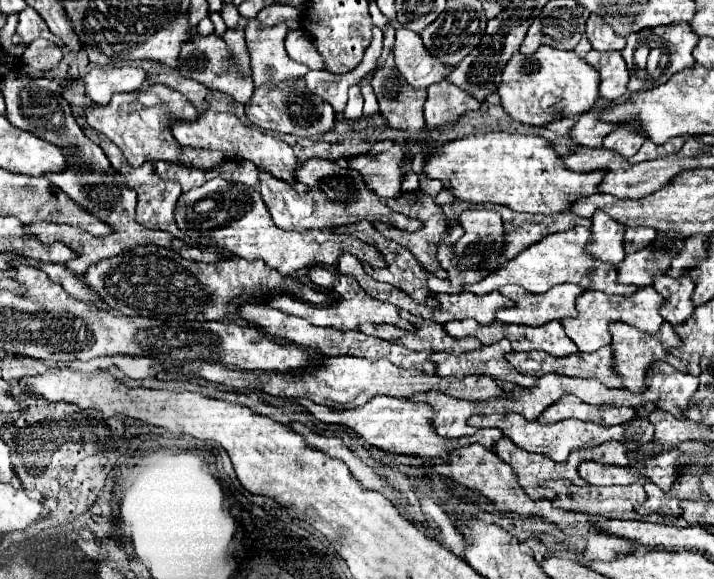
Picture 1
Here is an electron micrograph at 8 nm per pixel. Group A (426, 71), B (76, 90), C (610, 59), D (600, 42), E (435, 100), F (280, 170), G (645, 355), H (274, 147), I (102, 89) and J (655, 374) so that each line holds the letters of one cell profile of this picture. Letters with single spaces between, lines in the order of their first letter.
A
B
C
D
E
F H
G
I
J

